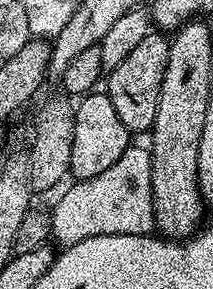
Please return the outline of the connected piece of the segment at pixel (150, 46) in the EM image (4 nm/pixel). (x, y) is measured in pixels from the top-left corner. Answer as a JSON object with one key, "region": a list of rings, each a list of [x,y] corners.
{"region":[[[151,32],[144,36],[144,40],[140,40],[140,45],[115,70],[109,71],[108,81],[104,86],[105,93],[112,100],[112,108],[116,108],[116,116],[124,120],[131,132],[149,131],[153,127],[156,104],[160,104],[160,84],[164,84],[164,68],[168,68],[169,47],[170,38],[165,33]]]}

